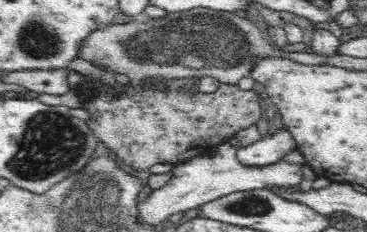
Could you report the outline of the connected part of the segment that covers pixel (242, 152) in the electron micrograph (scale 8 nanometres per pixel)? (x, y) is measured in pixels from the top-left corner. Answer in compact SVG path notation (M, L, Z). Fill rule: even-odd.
M284 128L276 132L274 135L263 134L261 141L253 143L253 145L247 145L243 149L235 150L235 158L243 165L248 166L264 166L269 163L279 163L281 158L279 155L283 151L289 151L293 149L295 140L291 138L291 134L287 133Z

